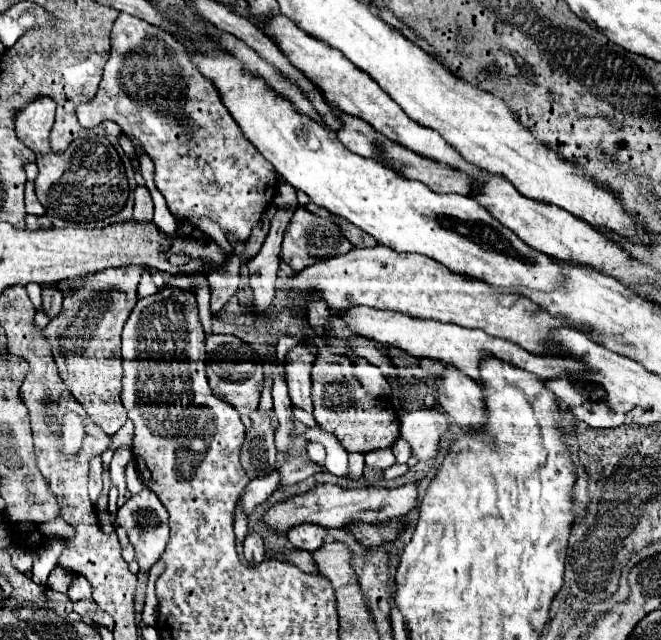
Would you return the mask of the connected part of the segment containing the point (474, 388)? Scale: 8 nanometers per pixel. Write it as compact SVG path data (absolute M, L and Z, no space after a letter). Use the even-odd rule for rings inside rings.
M444 366L444 374L436 378L436 392L436 402L460 428L476 430L476 426L484 424L482 390L456 366Z

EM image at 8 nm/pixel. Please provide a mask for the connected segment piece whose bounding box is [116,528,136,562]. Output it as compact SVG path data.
M116 528L116 534L118 534L120 544L122 544L122 558L124 558L126 562L132 562L136 554L134 554L134 546L130 546L130 540L128 540L126 532L124 532L122 528Z

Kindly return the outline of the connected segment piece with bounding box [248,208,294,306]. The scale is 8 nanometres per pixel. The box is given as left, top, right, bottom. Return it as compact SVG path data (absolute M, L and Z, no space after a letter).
M278 208L276 218L270 224L270 232L262 244L262 250L248 262L250 270L250 286L254 292L256 302L264 306L264 302L272 300L272 294L276 292L276 274L278 274L278 264L280 264L280 244L282 244L282 234L292 218L294 210L282 210Z

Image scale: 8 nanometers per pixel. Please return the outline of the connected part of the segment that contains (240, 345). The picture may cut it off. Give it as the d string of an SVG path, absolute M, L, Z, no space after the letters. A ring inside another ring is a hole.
M212 334L206 338L206 374L212 392L226 402L232 402L234 408L258 408L258 398L264 386L264 372L260 360L248 360L244 356L256 356L256 352L244 340L230 334ZM240 356L240 358L230 358Z

